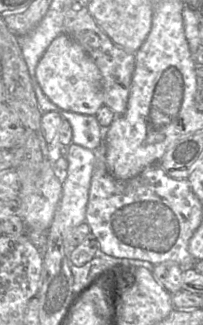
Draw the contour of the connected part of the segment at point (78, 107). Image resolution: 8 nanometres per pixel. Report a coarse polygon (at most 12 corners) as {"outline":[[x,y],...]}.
{"outline":[[58,35],[35,75],[62,110],[95,115],[102,75],[83,47]]}

